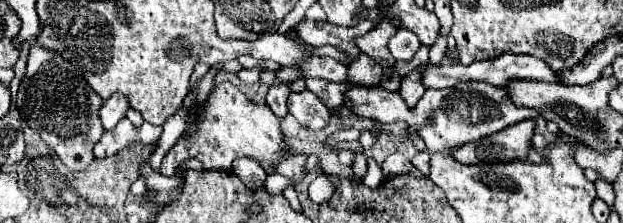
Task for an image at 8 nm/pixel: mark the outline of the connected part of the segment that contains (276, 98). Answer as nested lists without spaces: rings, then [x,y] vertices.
[[[284,82],[284,84],[278,84],[278,86],[270,86],[270,90],[268,90],[268,100],[266,100],[266,104],[270,106],[270,110],[278,116],[278,118],[282,118],[282,116],[286,116],[286,100],[288,100],[288,96],[290,96],[290,82]]]

